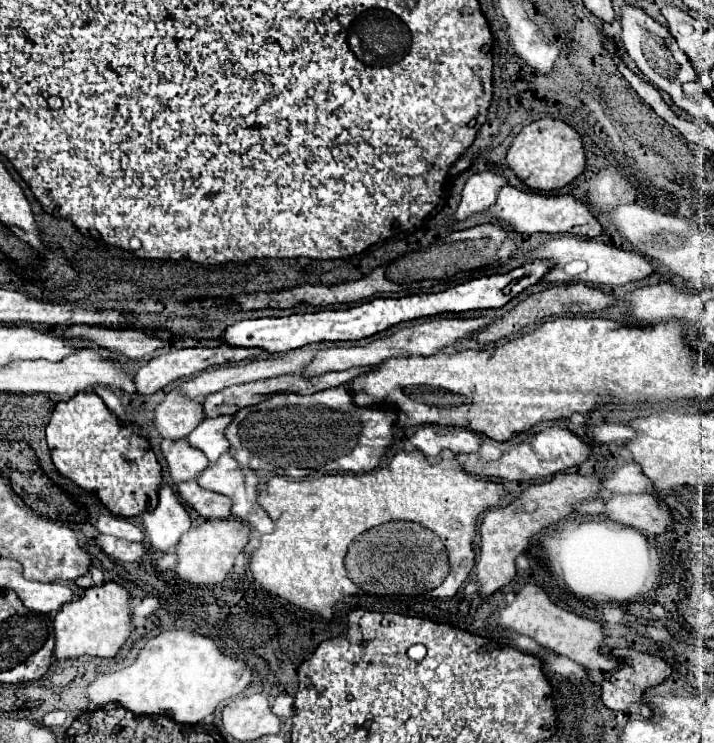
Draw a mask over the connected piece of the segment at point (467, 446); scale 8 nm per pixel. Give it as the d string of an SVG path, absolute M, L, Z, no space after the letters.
M423 425L409 437L409 441L429 463L437 463L443 449L451 449L453 453L475 453L481 445L481 437L475 431L441 425Z

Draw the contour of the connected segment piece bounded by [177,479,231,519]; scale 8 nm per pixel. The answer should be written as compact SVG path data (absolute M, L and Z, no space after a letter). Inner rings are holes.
M195 479L179 483L177 493L183 503L193 507L201 517L213 517L213 519L227 519L231 515L231 499L223 497L219 493L211 493L207 489L201 489Z

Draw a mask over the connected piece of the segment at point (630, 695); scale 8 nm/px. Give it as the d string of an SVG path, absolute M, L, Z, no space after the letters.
M613 649L613 651L615 651L617 659L623 659L623 663L619 665L619 671L615 673L615 677L609 677L607 681L601 683L599 695L601 695L603 705L613 709L613 711L623 711L627 715L639 713L643 717L651 717L651 709L641 699L643 689L651 687L651 685L659 685L661 681L665 681L671 675L671 667L659 657L649 655L649 653L641 653L635 649Z

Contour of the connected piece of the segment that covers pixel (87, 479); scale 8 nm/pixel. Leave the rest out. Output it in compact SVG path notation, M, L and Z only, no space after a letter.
M77 393L69 401L57 403L53 417L47 425L47 445L49 445L49 453L51 453L55 469L63 477L67 477L75 485L79 485L83 491L95 493L113 515L129 519L129 517L141 515L141 513L157 507L157 495L159 495L159 487L161 487L161 465L159 465L153 449L149 447L149 443L145 439L141 439L137 435L135 429L123 427L119 423L119 419L115 415L111 415L111 411L107 409L107 405L103 403L103 399L99 395Z

